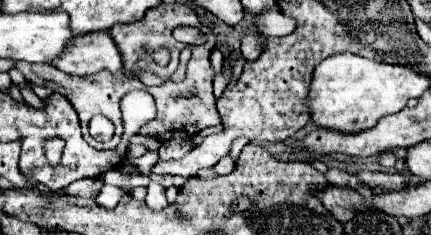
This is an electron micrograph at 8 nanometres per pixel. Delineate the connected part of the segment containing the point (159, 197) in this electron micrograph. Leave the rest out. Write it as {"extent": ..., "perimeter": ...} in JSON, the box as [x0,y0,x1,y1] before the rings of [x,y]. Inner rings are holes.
{"extent":[145,182,167,210],"perimeter":[[[151,182],[147,190],[149,190],[149,192],[147,192],[147,198],[145,198],[147,206],[149,206],[151,210],[163,210],[163,208],[167,206],[165,188],[163,188],[161,184],[157,184],[157,182]]]}

